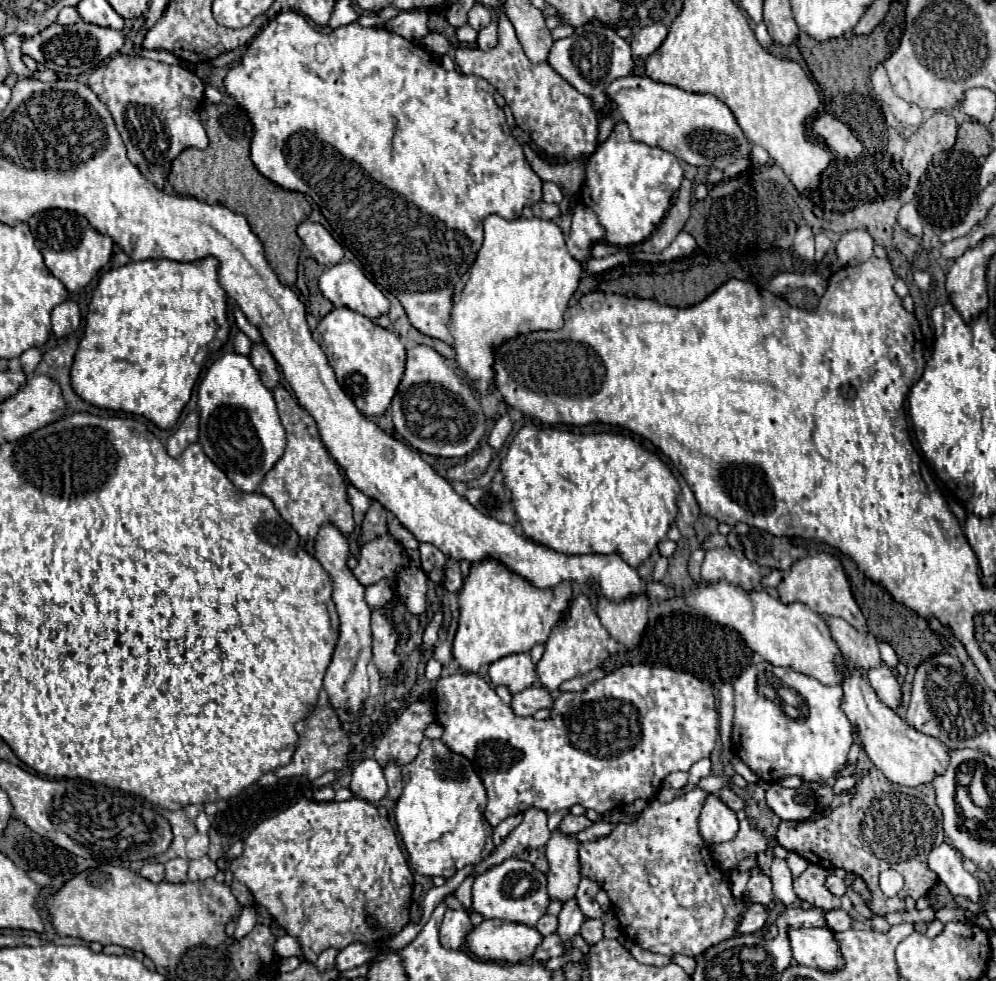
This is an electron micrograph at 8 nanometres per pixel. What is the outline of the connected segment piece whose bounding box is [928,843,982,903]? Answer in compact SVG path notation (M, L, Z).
M942 843L940 847L932 849L928 857L928 865L932 871L938 873L940 881L950 889L952 895L966 897L972 903L980 901L980 883L974 875L964 871L960 853L950 847L948 843Z

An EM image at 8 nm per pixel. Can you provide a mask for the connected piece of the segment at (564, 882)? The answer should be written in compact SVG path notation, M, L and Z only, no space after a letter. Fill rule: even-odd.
M560 829L552 831L550 841L546 843L546 857L550 863L548 895L556 901L568 901L576 895L580 883L578 847L580 843Z

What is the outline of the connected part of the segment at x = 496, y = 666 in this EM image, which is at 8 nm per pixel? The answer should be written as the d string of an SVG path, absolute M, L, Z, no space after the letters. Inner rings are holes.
M528 653L506 655L490 665L488 677L492 685L504 685L512 695L528 689L536 683L536 665L530 661Z

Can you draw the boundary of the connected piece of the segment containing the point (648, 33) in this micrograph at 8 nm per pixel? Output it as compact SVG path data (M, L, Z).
M654 21L652 25L642 27L630 41L632 55L634 57L648 57L648 55L652 55L662 45L666 35L668 35L668 29L660 21Z

